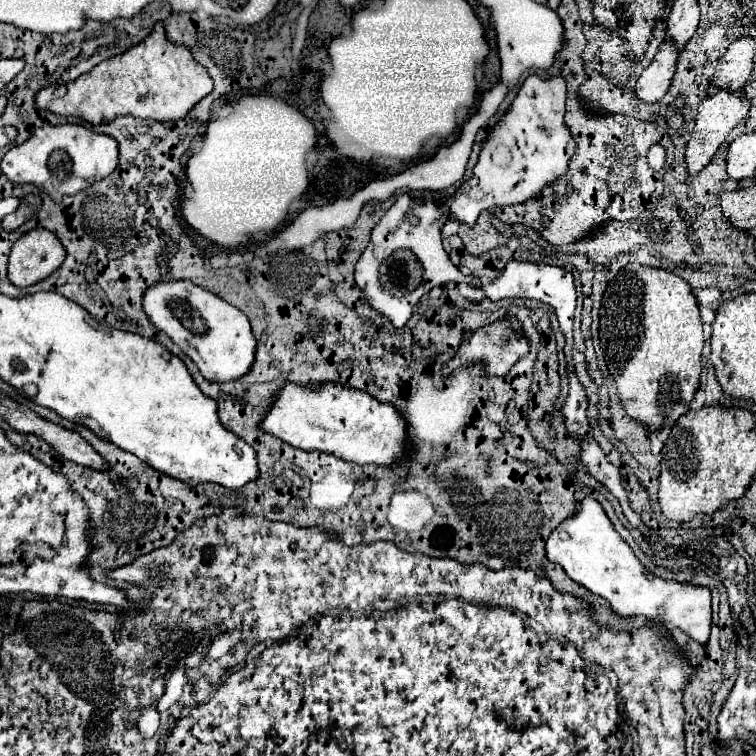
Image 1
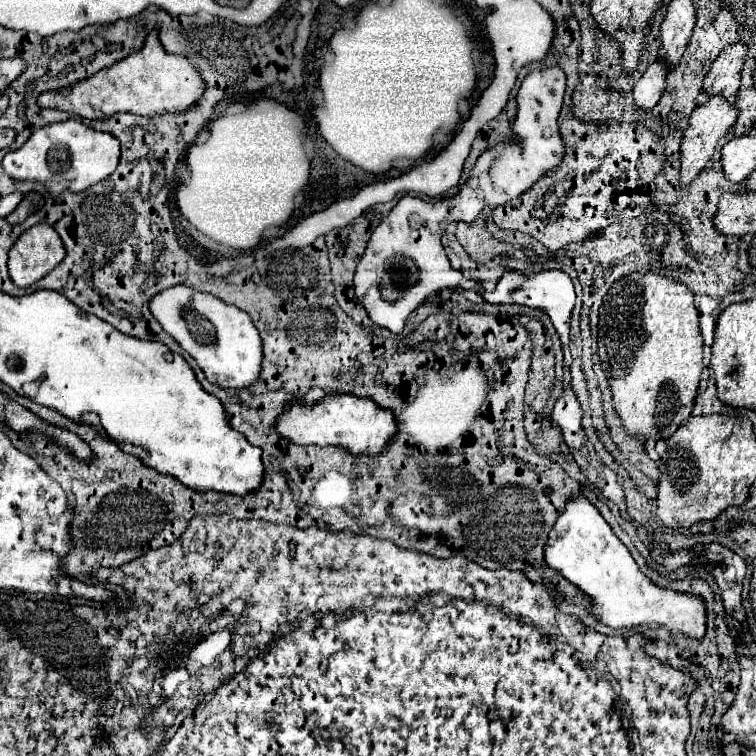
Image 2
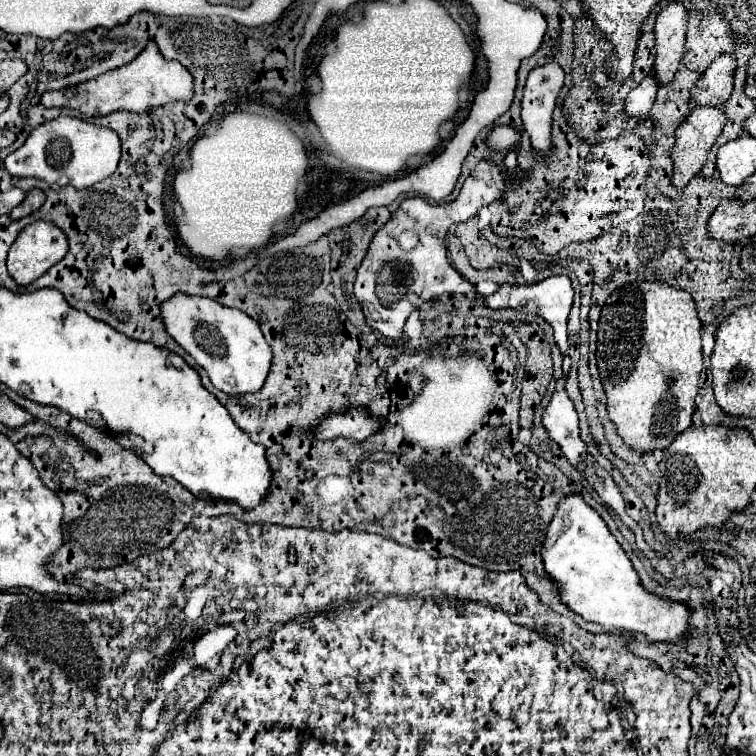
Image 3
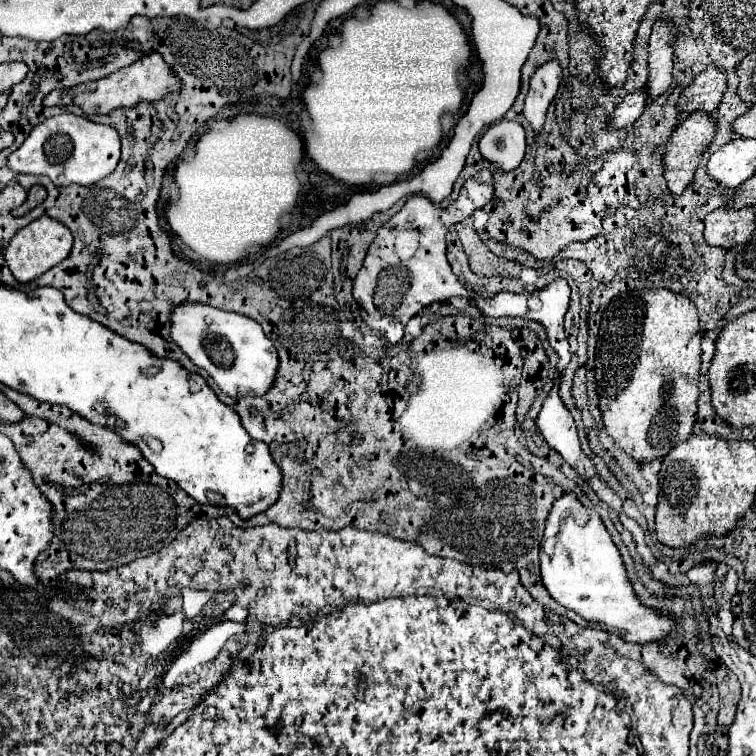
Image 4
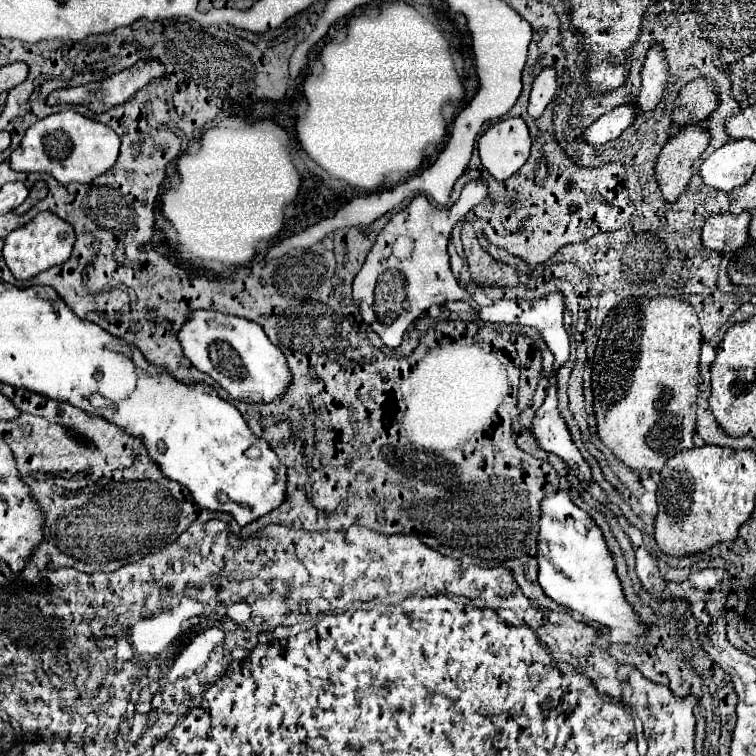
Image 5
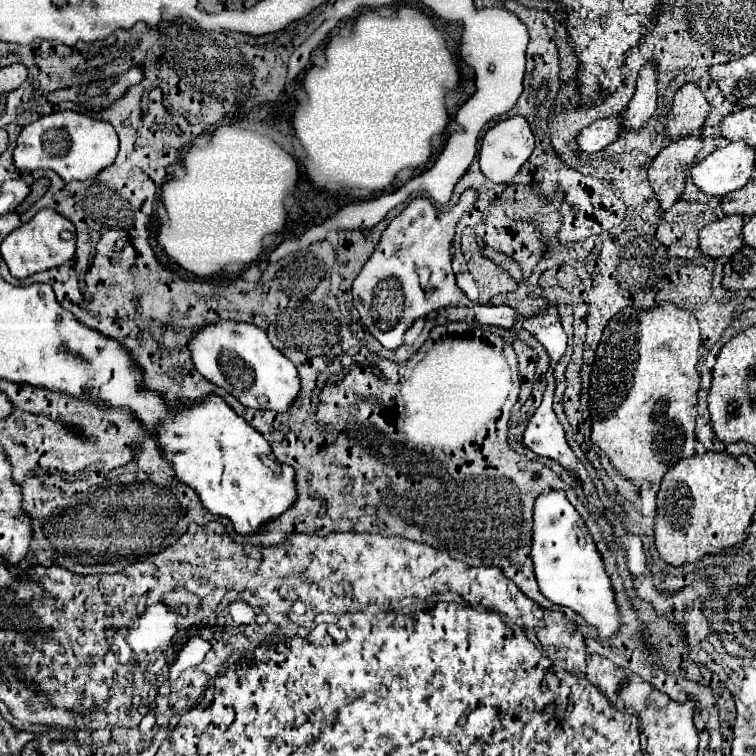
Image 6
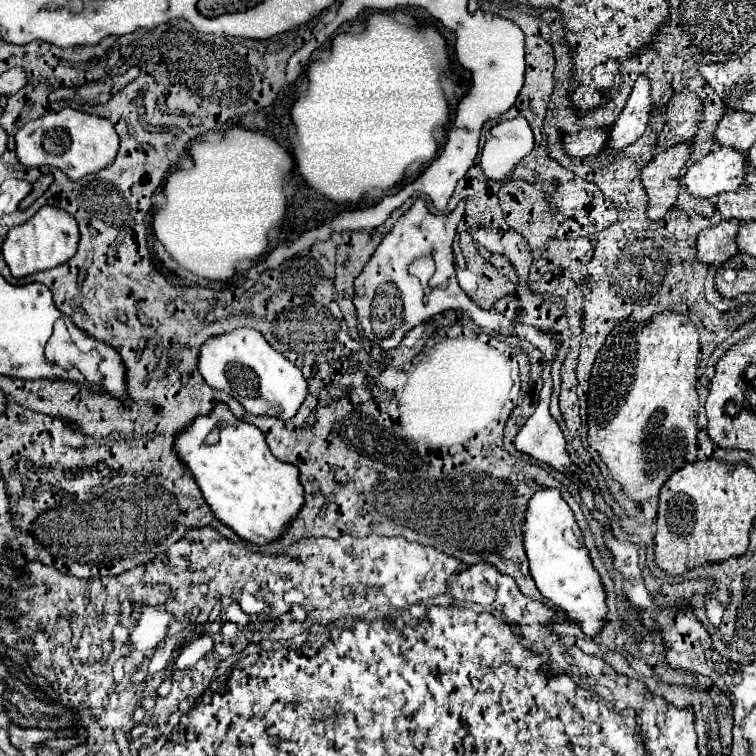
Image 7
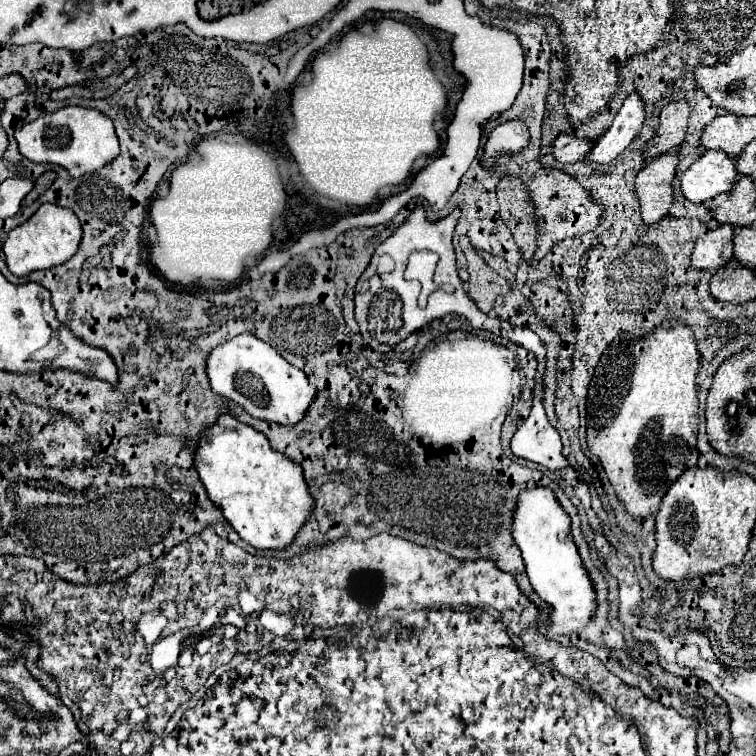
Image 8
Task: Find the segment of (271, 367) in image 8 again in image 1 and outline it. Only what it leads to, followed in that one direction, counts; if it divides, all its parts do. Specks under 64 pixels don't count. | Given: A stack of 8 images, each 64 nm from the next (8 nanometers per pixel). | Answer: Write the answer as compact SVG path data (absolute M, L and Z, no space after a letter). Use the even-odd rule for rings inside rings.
M188 280L160 282L150 286L144 292L144 312L158 330L168 334L174 344L194 360L202 376L210 382L240 380L240 376L244 376L254 364L256 338L248 316L236 306Z

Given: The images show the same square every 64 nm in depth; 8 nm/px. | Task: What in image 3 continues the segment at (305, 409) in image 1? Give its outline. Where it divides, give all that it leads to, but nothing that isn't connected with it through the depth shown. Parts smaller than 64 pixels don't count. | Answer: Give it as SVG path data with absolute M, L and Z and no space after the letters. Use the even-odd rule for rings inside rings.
M352 408L344 414L330 414L316 428L316 438L332 440L338 436L366 440L380 430L380 422L372 420L364 408Z

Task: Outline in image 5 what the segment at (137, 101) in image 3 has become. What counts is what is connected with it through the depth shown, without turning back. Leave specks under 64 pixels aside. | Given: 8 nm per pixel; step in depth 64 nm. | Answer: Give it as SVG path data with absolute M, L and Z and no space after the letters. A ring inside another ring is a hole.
M140 60L140 62L134 64L132 68L122 70L122 72L118 72L118 74L114 74L114 76L102 80L102 82L90 82L88 86L56 90L56 92L52 92L52 94L48 96L46 102L48 102L50 106L54 106L54 104L84 104L84 106L88 106L88 108L94 110L94 112L106 112L106 110L112 108L112 106L120 106L120 104L128 102L128 100L136 94L136 90L140 90L140 88L146 86L152 78L162 76L162 74L164 74L164 68L162 68L162 64L160 64L158 60L152 60L152 62Z

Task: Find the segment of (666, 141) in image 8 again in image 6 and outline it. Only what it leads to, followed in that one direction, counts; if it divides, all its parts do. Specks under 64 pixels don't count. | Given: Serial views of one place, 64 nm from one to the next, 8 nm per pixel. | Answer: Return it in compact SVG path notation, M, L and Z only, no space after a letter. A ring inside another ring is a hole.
M696 84L682 86L672 100L672 110L668 114L664 132L666 138L698 134L708 116L708 110L710 104L706 102Z

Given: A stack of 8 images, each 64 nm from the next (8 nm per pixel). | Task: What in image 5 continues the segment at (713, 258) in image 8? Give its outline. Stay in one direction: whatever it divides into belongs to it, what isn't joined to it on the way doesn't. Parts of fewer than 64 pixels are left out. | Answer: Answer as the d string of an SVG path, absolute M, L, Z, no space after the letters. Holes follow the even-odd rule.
M750 212L742 214L716 214L710 216L702 226L702 244L708 250L716 250L720 254L738 250L748 240L748 220Z

